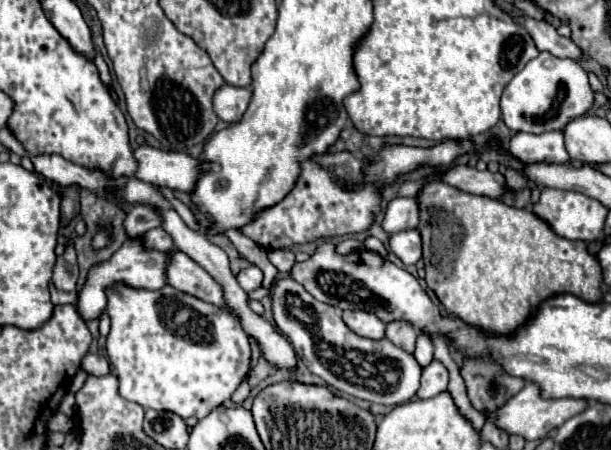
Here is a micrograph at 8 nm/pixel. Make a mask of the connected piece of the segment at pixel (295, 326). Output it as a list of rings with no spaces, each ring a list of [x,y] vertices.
[[[282,279],[272,285],[272,313],[278,329],[292,341],[302,363],[328,385],[358,399],[382,405],[400,405],[416,395],[422,367],[412,353],[396,347],[386,337],[374,341],[356,335],[342,323],[342,315],[336,307],[314,299],[294,279]]]

